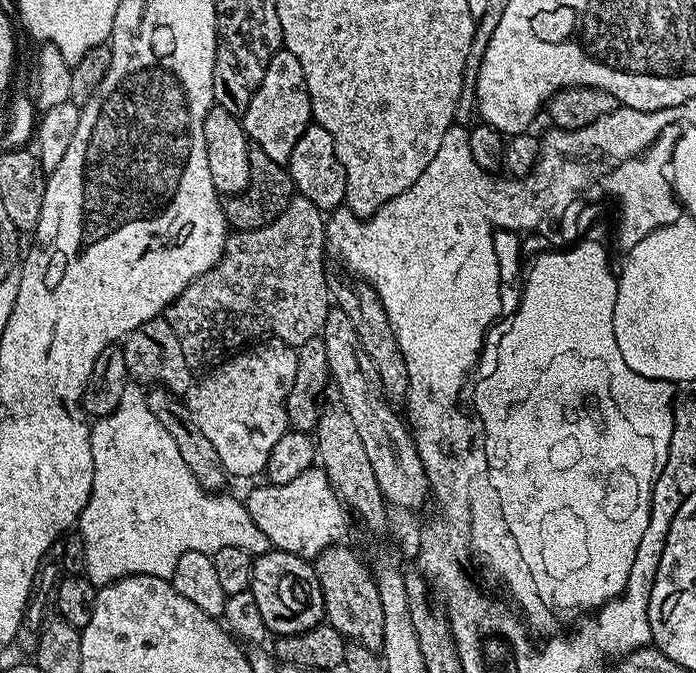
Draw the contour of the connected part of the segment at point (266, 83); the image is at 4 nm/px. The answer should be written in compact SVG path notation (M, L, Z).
M281 50L270 58L262 86L258 86L254 98L250 98L250 106L244 112L242 123L245 136L255 147L266 150L266 155L274 158L274 162L287 165L290 154L294 154L294 142L298 142L309 124L313 123L306 78L294 54Z

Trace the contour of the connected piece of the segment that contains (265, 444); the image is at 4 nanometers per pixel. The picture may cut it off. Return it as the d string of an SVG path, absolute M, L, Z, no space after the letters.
M272 338L229 355L223 364L205 371L186 394L194 426L218 450L229 477L261 475L267 469L270 450L290 428L288 395L294 386L294 374L298 374L296 348Z

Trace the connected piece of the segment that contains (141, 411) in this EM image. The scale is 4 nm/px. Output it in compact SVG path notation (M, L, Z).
M128 383L126 390L122 394L122 402L118 402L118 406L110 414L99 417L91 425L88 437L90 438L90 450L94 458L94 482L90 490L90 498L86 502L78 521L78 531L82 542L86 546L85 573L93 584L97 586L112 584L116 580L121 580L124 576L153 576L154 578L171 581L178 558L182 554L186 554L187 551L213 554L224 546L234 546L240 547L242 551L251 553L253 557L261 556L263 552L273 551L271 541L266 538L266 534L262 534L262 530L258 530L254 518L248 513L247 507L241 501L239 504L232 496L210 494L209 489L203 488L194 478L194 474L190 474L190 466L186 466L186 462L182 462L182 454L178 454L178 446L174 442L174 438L170 438L170 434L166 434L166 426L162 426L162 422L158 422L158 418L154 418L154 414L150 414L145 389L139 383Z

